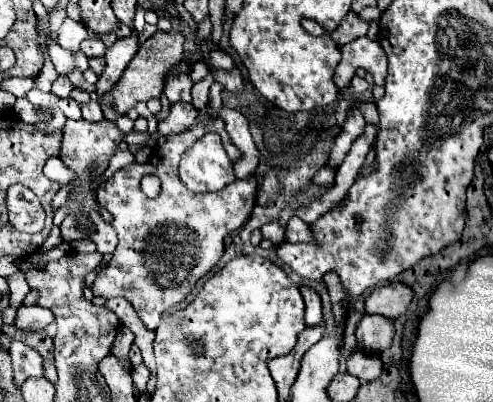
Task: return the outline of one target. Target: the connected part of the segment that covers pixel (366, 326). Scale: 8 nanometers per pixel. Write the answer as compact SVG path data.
M363 315L355 329L359 349L371 353L381 353L387 349L393 341L393 333L393 323L379 315Z

